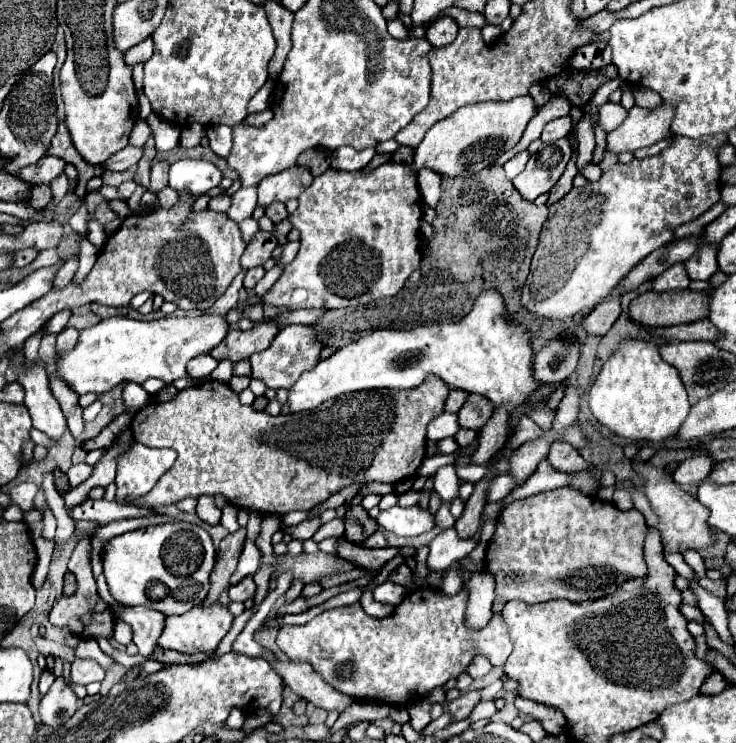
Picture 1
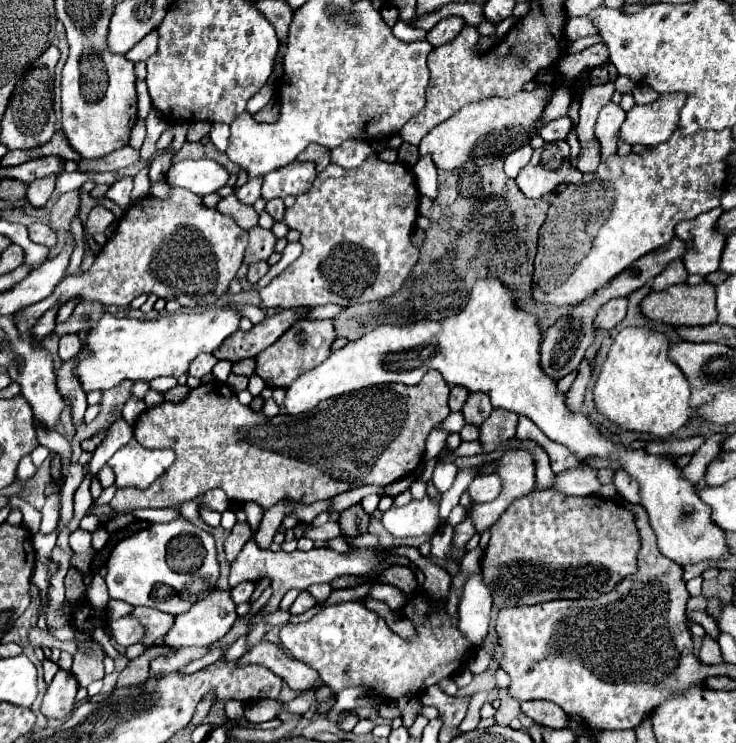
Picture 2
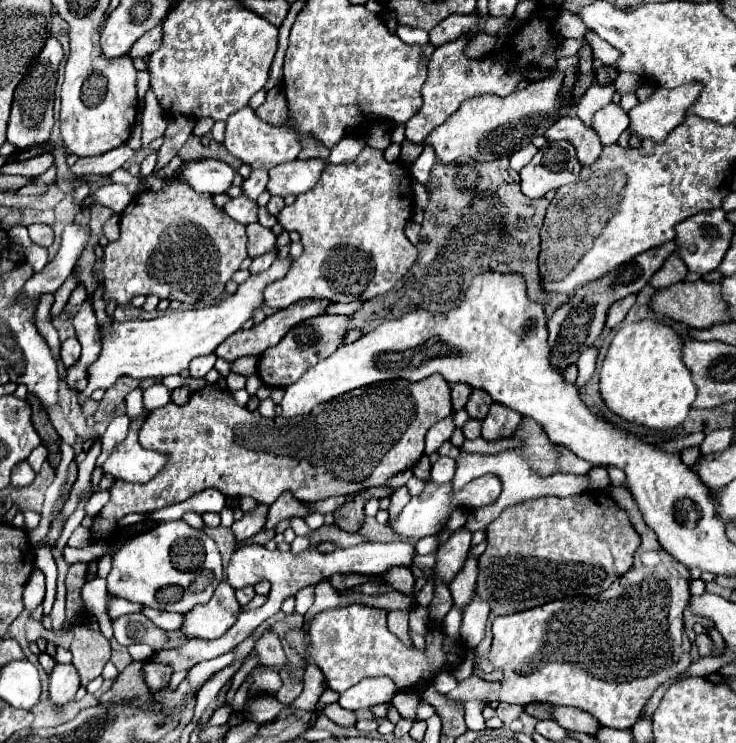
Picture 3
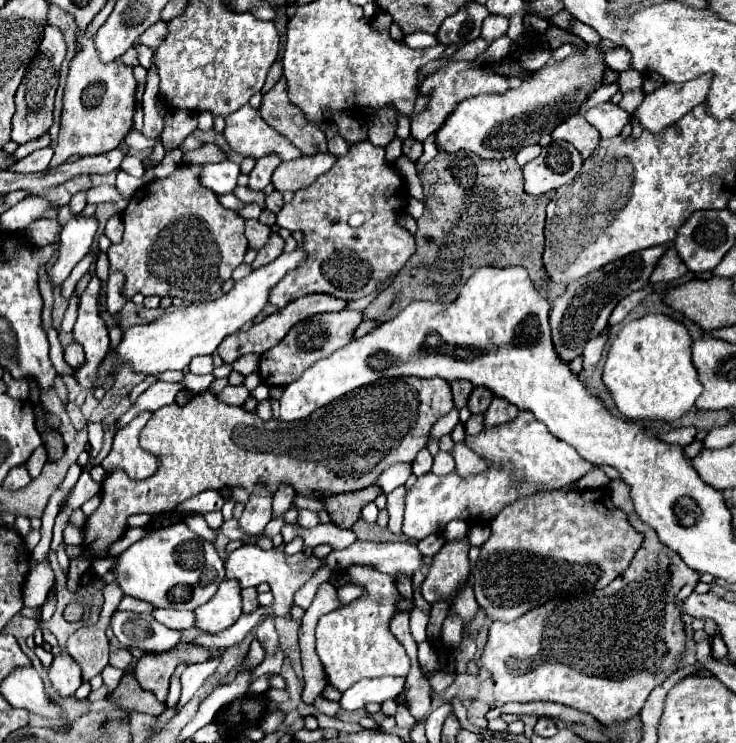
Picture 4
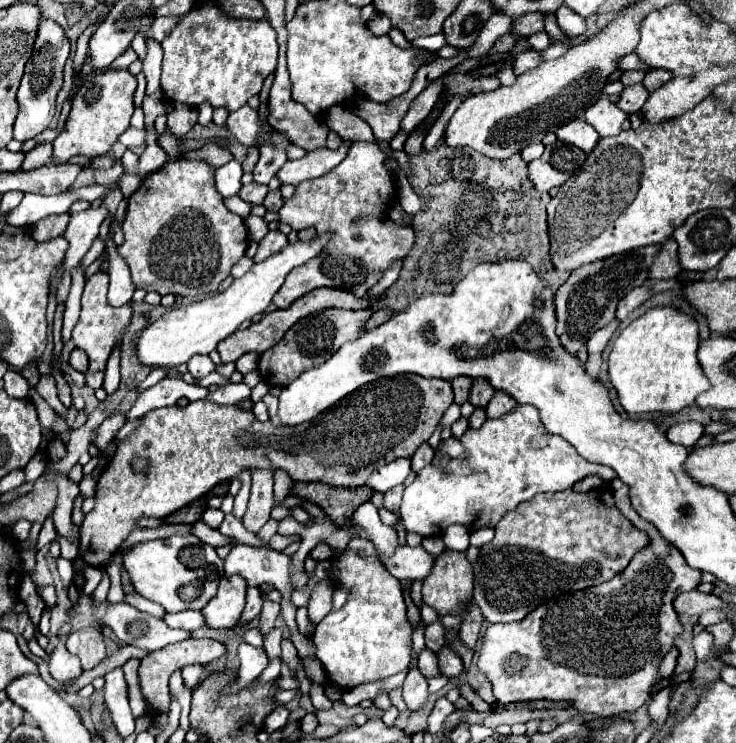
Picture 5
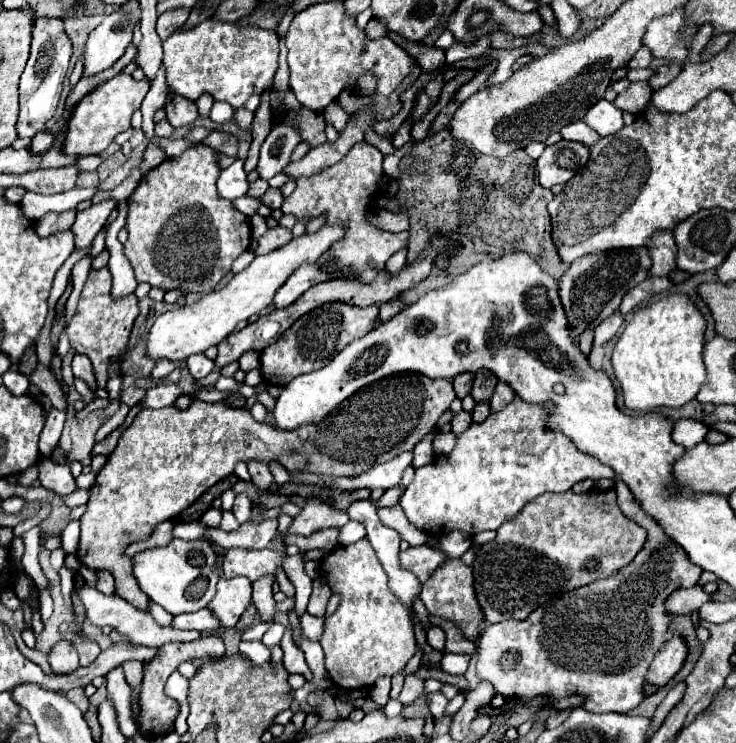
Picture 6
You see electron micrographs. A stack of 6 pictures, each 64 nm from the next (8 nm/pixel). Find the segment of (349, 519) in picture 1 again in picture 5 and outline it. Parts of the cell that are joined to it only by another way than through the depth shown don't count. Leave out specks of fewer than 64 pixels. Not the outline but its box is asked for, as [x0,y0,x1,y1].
[290,482,372,526]

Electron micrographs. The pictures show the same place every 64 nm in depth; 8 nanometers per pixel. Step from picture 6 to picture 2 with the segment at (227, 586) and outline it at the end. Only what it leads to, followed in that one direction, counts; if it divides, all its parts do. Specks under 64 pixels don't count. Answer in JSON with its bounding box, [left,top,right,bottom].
[166,588,238,646]

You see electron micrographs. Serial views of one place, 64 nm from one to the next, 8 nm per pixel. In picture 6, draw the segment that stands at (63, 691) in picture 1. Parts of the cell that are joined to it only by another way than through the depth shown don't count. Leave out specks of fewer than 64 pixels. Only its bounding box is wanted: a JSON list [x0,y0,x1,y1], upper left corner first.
[48,640,78,674]

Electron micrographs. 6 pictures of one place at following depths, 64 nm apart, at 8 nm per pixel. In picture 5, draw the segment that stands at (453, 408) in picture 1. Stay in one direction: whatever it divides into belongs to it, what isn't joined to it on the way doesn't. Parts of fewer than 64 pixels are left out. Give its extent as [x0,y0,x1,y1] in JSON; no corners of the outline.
[452,376,472,404]

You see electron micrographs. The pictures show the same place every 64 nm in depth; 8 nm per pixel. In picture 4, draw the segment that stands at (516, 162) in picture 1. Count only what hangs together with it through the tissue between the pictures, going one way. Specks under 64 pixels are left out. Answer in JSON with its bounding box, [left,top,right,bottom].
[516,144,542,166]

